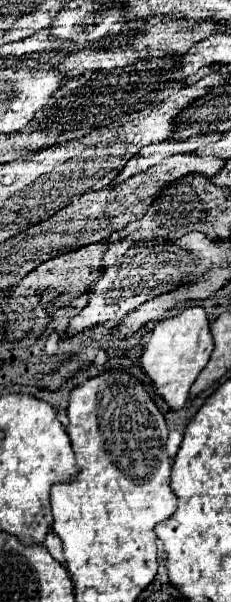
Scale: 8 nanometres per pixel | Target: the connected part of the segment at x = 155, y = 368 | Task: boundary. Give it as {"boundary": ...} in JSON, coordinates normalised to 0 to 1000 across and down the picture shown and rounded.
{"boundary":[[[866,508],[788,512],[771,525],[675,538],[615,591],[597,595],[597,605],[623,615],[623,621],[649,628],[684,658],[745,681],[779,681],[814,664],[823,641],[840,638],[866,615],[892,608],[918,588],[918,575],[926,568],[909,558],[909,535],[892,528],[892,515]]]}

